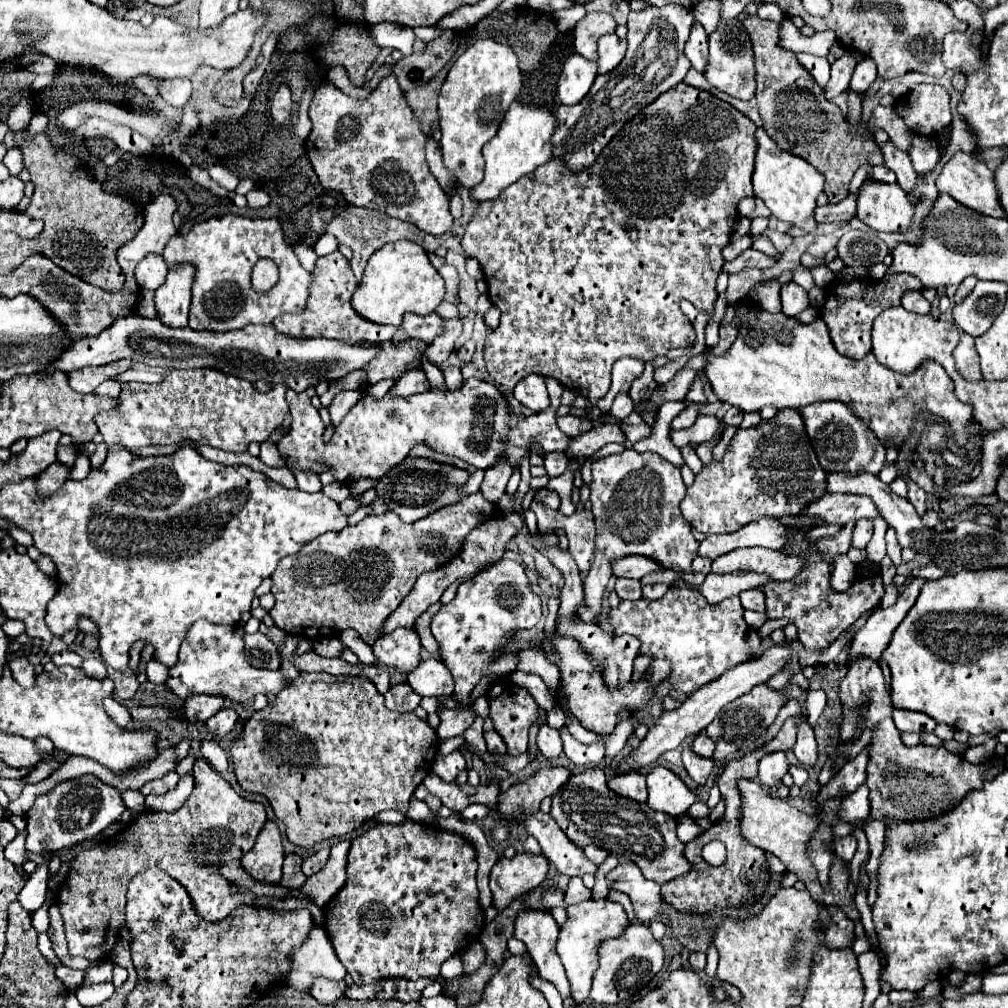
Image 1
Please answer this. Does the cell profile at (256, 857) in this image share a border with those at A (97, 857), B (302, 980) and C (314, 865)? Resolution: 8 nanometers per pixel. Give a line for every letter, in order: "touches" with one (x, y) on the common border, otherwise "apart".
A: touches (255, 841)
B: apart
C: apart

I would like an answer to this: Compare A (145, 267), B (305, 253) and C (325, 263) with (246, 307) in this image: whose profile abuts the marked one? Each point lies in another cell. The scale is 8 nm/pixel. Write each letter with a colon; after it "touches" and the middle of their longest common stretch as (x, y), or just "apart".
A: touches (163, 262)
B: touches (299, 261)
C: touches (305, 305)

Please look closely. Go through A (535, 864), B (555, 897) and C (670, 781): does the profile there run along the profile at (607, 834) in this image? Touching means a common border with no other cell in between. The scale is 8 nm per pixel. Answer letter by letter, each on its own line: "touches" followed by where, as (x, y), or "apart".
A: apart
B: apart
C: touches (661, 811)

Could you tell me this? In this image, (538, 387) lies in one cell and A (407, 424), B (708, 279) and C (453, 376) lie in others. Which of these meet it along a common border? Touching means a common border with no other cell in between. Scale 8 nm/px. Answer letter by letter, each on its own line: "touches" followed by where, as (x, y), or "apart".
A: touches (547, 395)
B: touches (525, 377)
C: apart

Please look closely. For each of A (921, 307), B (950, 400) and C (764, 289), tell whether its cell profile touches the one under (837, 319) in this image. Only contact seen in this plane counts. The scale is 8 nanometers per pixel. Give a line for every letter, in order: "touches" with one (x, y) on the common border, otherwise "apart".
A: touches (906, 292)
B: touches (834, 346)
C: apart

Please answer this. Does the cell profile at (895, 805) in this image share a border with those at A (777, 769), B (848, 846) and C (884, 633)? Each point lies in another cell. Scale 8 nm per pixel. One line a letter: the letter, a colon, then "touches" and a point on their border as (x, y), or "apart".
A: apart
B: apart
C: touches (863, 658)

